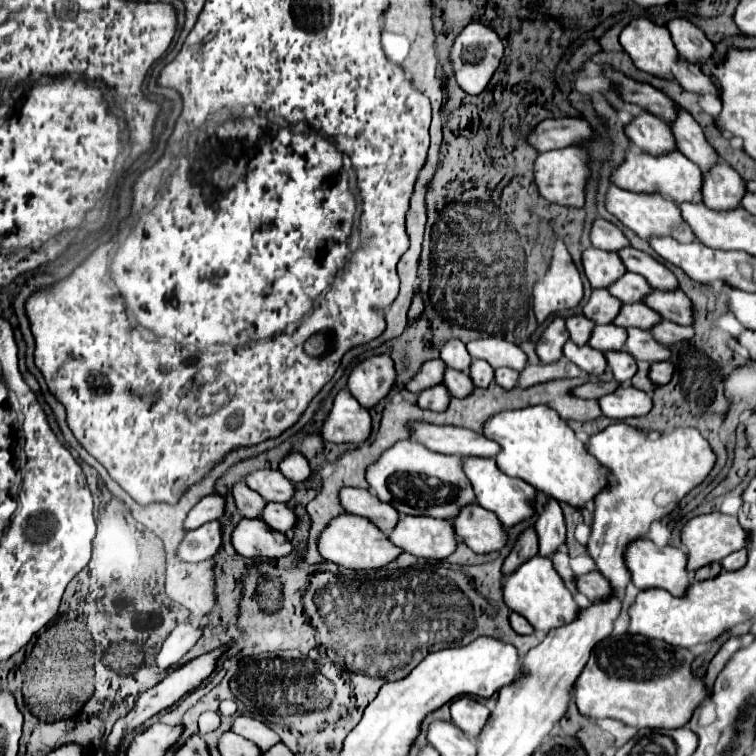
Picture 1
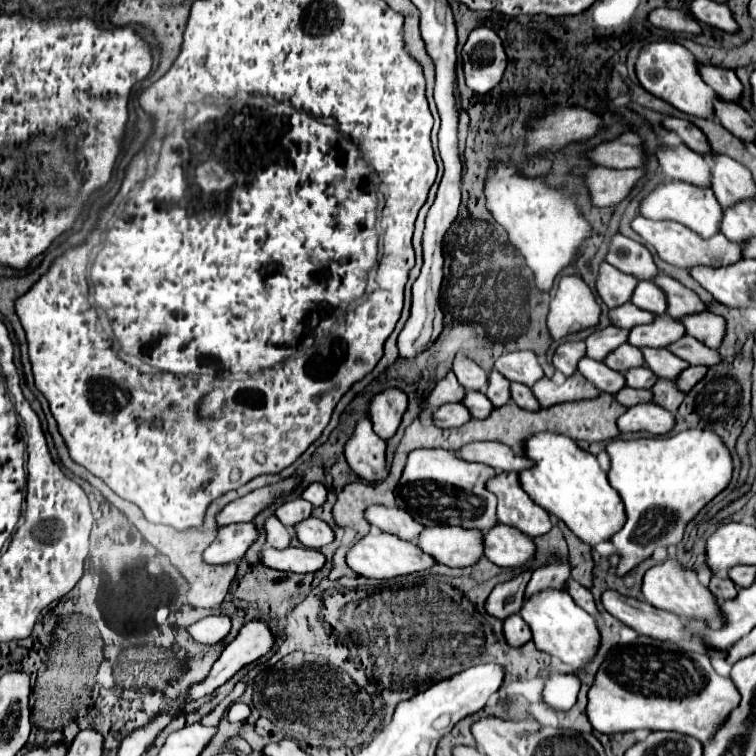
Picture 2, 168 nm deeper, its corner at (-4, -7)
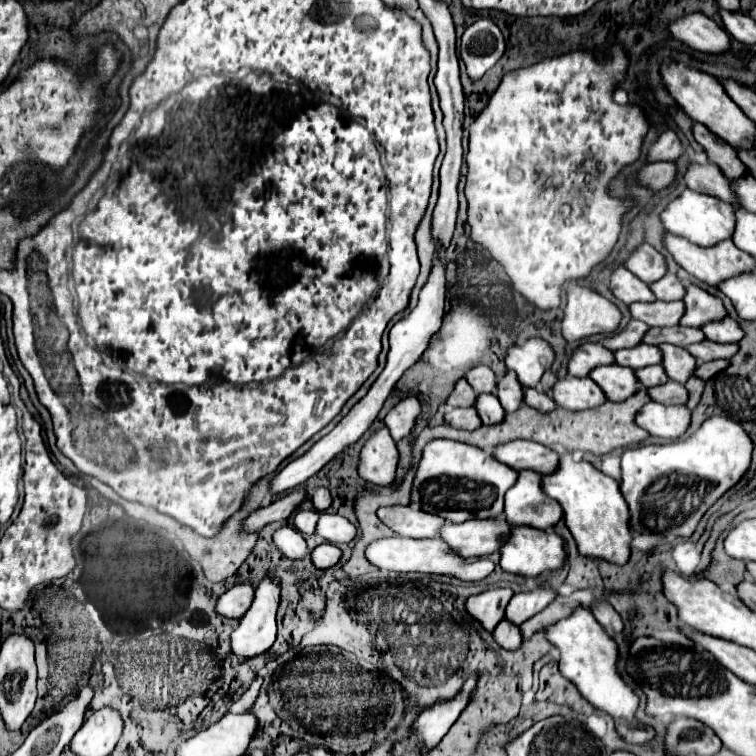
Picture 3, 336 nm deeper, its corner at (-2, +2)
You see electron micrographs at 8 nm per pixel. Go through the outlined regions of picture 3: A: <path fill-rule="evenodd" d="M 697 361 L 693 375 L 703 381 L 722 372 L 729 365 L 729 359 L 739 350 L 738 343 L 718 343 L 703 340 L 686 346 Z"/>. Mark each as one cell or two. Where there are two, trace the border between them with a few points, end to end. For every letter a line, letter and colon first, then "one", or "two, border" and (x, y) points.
A: two, border (728, 360), (726, 358), (717, 358), (698, 364)

